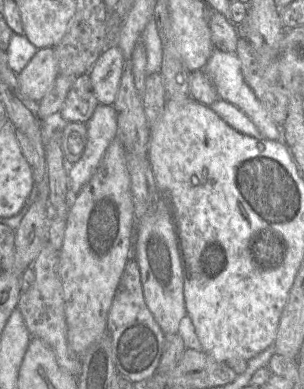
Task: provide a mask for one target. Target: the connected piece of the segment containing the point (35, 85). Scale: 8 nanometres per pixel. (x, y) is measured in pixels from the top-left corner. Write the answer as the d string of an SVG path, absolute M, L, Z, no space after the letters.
M40 48L18 74L19 90L26 99L39 103L58 75L54 48Z

